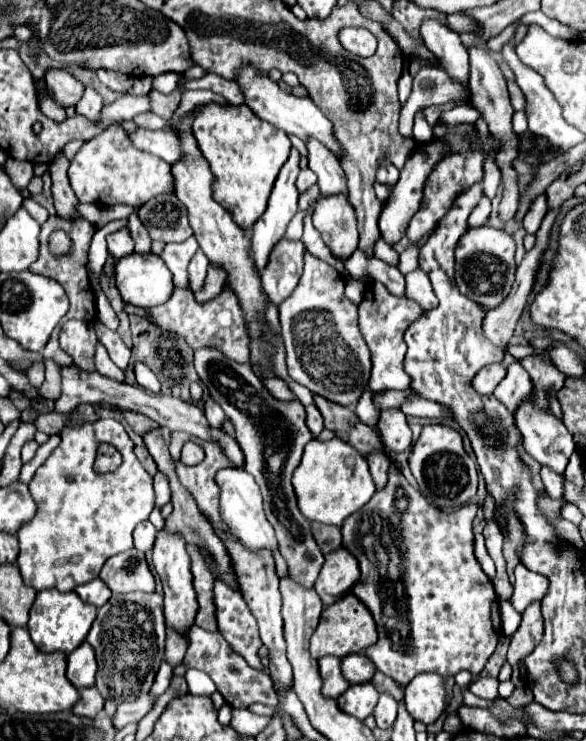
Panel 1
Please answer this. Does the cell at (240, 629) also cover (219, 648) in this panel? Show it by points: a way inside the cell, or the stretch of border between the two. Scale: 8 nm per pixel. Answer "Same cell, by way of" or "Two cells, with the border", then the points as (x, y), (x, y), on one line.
Two cells, with the border (218, 630), (223, 634), (223, 637), (226, 637), (229, 645), (240, 656), (243, 656), (251, 667), (266, 674), (269, 673)

